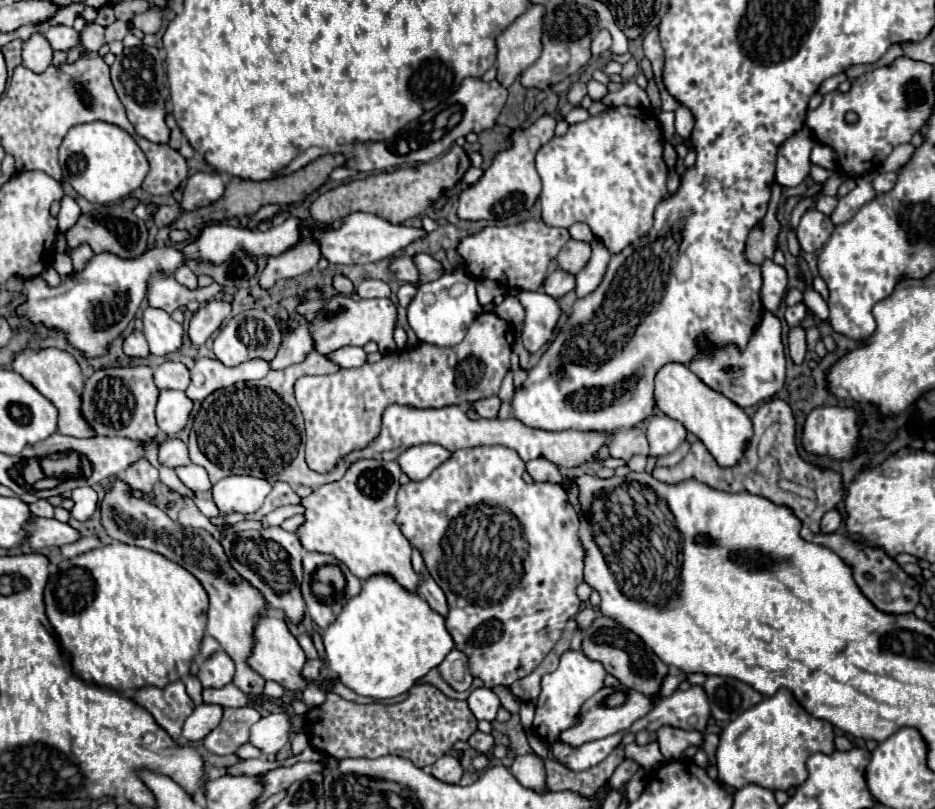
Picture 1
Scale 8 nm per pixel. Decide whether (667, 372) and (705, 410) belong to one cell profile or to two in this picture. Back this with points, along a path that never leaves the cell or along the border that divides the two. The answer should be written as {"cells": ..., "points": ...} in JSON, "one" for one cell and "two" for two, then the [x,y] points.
{"cells":"one","points":[[670,383],[677,391],[705,409]]}

